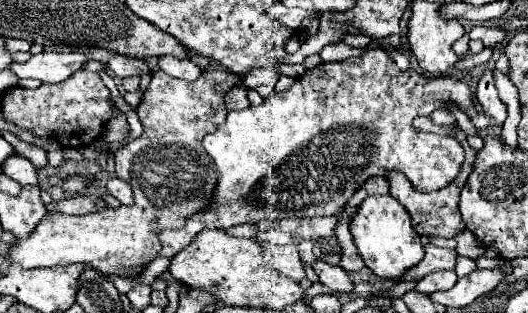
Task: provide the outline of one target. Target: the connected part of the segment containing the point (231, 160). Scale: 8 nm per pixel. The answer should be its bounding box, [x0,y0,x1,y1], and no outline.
[160,48,478,258]

